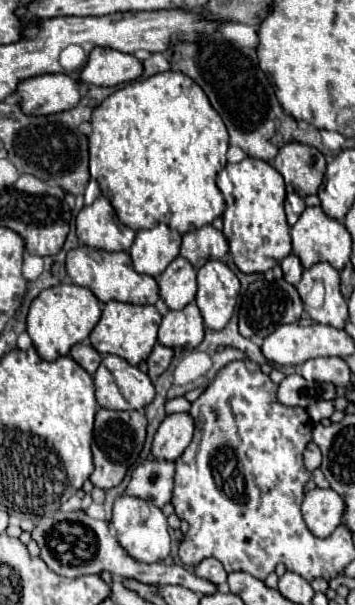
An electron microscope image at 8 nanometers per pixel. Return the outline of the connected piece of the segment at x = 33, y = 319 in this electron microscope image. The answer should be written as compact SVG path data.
M58 284L42 290L32 300L26 316L26 332L32 338L36 352L44 360L56 360L60 356L66 356L74 344L88 338L92 328L98 324L100 314L102 306L88 288L76 284Z

